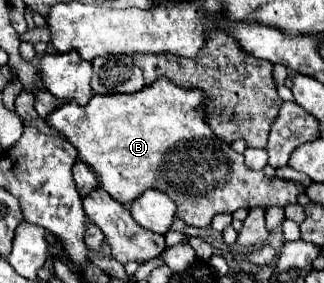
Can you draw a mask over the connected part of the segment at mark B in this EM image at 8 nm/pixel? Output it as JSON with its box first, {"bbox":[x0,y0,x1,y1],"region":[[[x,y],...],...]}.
{"bbox":[47,78,303,228],"region":[[[159,78],[157,82],[133,94],[95,94],[85,108],[69,102],[51,112],[47,124],[59,130],[79,150],[79,158],[99,174],[103,180],[103,190],[107,190],[111,198],[121,204],[129,204],[145,190],[157,188],[177,204],[179,218],[195,228],[209,228],[215,214],[231,214],[237,208],[285,208],[287,204],[295,204],[297,196],[303,192],[303,186],[291,180],[281,180],[277,176],[267,176],[265,172],[249,170],[243,162],[243,154],[237,154],[229,142],[219,140],[213,134],[205,122],[205,106],[207,102],[201,90],[185,90],[165,78]]]}

